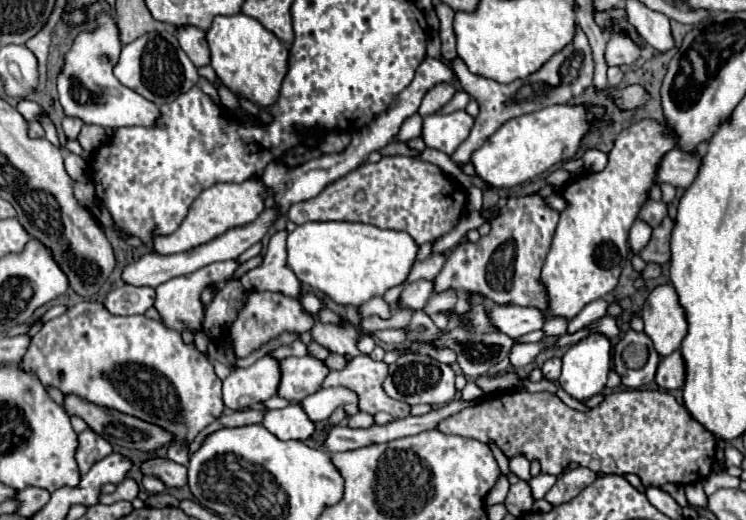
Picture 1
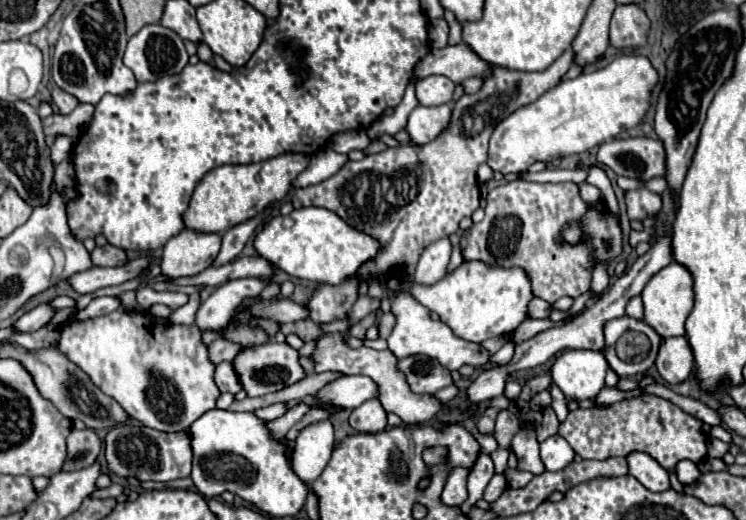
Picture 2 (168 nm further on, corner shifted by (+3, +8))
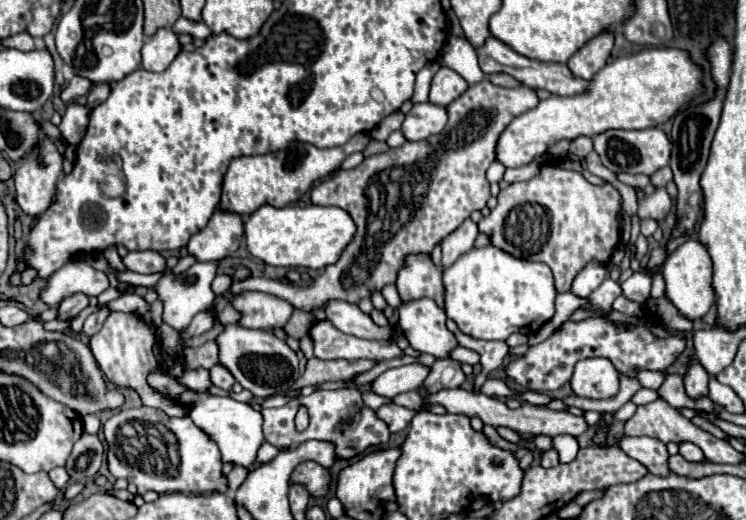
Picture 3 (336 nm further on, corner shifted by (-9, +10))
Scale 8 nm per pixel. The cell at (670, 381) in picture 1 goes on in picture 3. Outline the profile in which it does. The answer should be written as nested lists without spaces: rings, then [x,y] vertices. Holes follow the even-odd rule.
[[[690,360],[688,368],[686,368],[686,376],[684,376],[684,388],[686,394],[696,400],[702,396],[708,396],[708,372],[700,366],[698,360]]]

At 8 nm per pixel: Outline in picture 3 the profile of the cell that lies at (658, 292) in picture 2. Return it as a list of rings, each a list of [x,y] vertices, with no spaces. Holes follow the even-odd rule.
[[[686,240],[680,248],[672,250],[664,262],[664,280],[666,280],[666,296],[670,302],[690,320],[702,318],[714,302],[712,292],[712,260],[708,250],[698,240]]]

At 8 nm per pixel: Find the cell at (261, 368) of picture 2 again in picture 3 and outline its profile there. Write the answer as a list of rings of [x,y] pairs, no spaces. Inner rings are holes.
[[[226,324],[216,338],[216,344],[218,344],[218,364],[228,368],[228,372],[236,378],[236,382],[258,398],[284,394],[286,386],[294,384],[300,378],[296,352],[292,352],[270,330],[248,330],[238,324]]]

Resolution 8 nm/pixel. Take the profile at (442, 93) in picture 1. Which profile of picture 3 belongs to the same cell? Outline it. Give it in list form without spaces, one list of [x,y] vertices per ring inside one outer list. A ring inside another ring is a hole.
[[[442,66],[432,78],[428,102],[438,104],[438,106],[448,106],[452,100],[456,100],[460,94],[464,94],[466,88],[468,88],[468,82],[458,72]]]

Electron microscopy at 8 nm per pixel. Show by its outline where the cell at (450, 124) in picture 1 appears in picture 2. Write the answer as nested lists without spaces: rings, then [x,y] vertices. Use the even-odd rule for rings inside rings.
[[[416,106],[408,118],[408,134],[416,144],[428,144],[436,140],[446,128],[452,118],[452,106]]]

